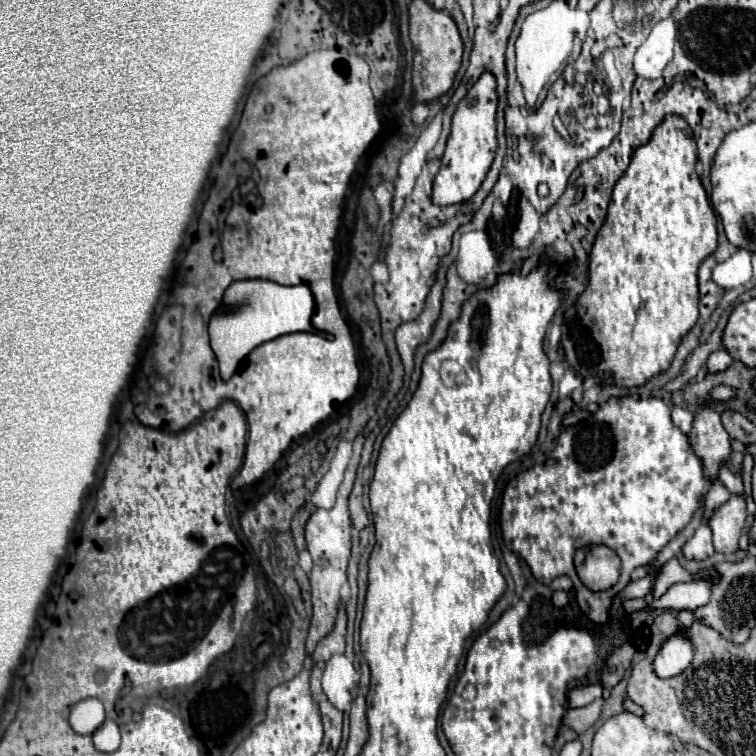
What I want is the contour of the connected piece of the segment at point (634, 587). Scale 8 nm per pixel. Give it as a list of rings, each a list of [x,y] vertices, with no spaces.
[[[655,568],[645,578],[629,582],[625,590],[625,598],[645,598],[653,590],[653,582],[655,582]]]

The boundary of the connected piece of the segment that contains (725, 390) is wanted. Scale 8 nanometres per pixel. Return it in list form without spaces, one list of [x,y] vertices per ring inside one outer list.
[[[715,386],[709,394],[709,398],[713,402],[729,402],[733,396],[735,396],[735,388],[731,388],[731,386]]]

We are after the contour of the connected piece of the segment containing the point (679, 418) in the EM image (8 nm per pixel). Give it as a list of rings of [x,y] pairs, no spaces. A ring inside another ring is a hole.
[[[673,406],[673,410],[671,410],[671,416],[673,416],[673,422],[675,422],[675,426],[683,432],[683,434],[687,434],[689,436],[689,432],[691,432],[691,426],[693,426],[693,414],[689,412],[689,410],[685,410],[685,408],[679,408],[679,406]]]

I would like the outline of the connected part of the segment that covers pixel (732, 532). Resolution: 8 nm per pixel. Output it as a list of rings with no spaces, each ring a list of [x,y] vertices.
[[[731,496],[721,504],[707,524],[713,530],[713,546],[721,554],[733,554],[739,548],[739,536],[747,518],[747,500],[745,496]]]

